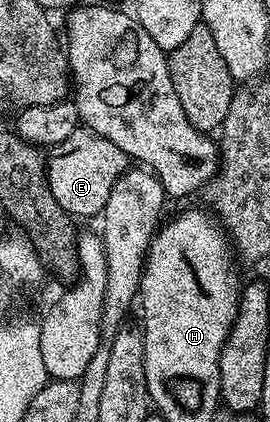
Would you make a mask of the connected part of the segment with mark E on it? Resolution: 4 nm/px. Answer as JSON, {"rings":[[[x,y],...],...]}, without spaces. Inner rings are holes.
{"rings":[[[85,128],[72,132],[72,136],[53,147],[46,158],[46,176],[52,195],[61,208],[78,220],[101,215],[108,204],[108,196],[112,196],[112,184],[120,180],[127,168],[126,154],[120,152],[112,140],[104,140],[104,136]]]}

